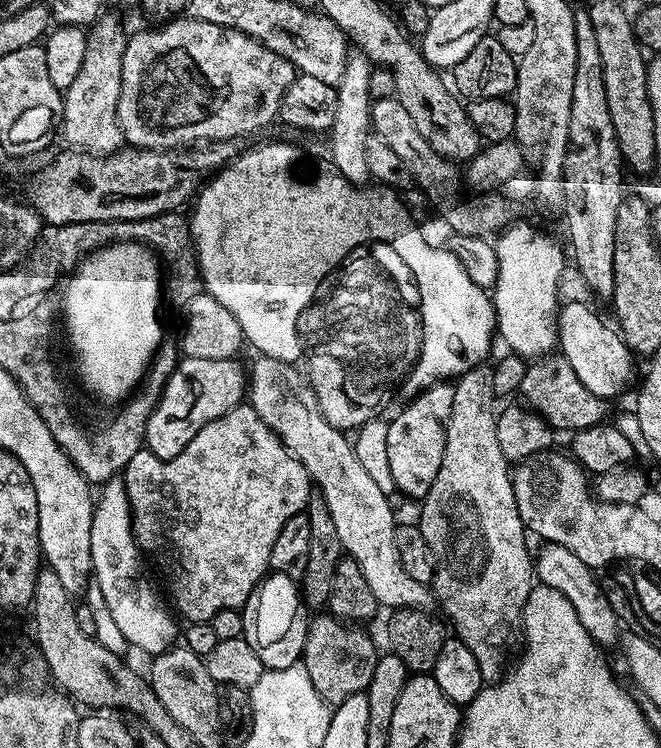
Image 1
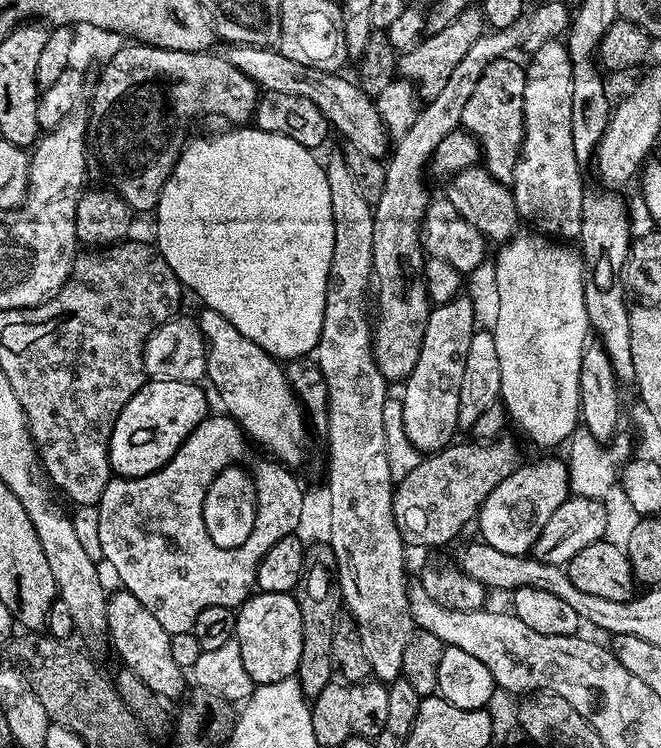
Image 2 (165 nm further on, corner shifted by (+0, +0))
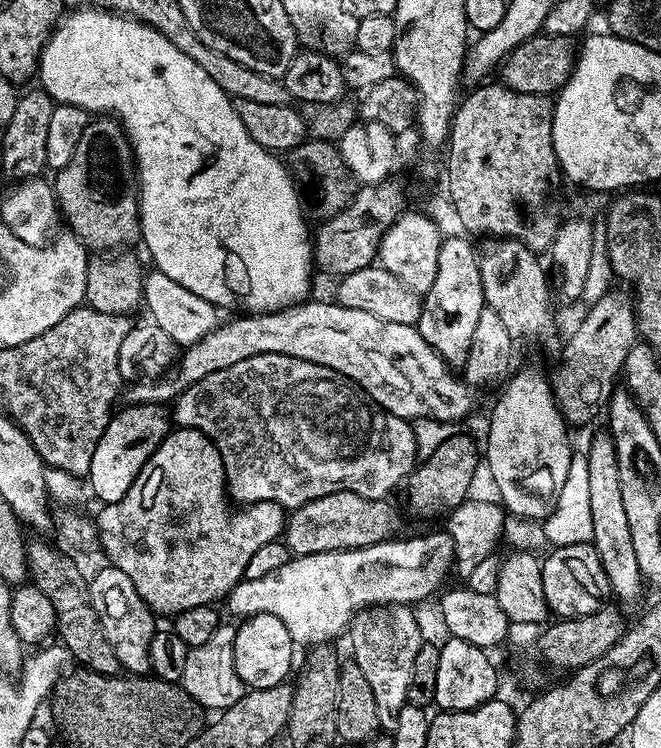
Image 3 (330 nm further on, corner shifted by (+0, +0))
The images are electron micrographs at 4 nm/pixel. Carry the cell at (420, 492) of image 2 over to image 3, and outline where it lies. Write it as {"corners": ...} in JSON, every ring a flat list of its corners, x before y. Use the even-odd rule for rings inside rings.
{"corners":[[335,492,326,494,322,498,314,498,303,504,301,508,291,509,284,526,283,543,288,545,289,553,293,557,315,552,341,552,351,548,365,548,381,544,383,540,391,540,399,533,396,531,400,528,400,516,390,501,391,499,388,498,383,500,362,498,353,492]]}

